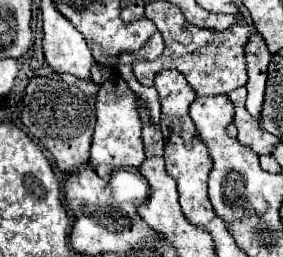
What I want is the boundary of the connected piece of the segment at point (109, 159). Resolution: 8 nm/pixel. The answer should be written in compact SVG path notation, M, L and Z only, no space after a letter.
M113 75L97 93L97 123L91 141L91 167L97 175L109 175L121 167L139 167L145 159L141 129L143 121L139 117L139 107L135 101L135 93L129 89L127 81L119 75Z

